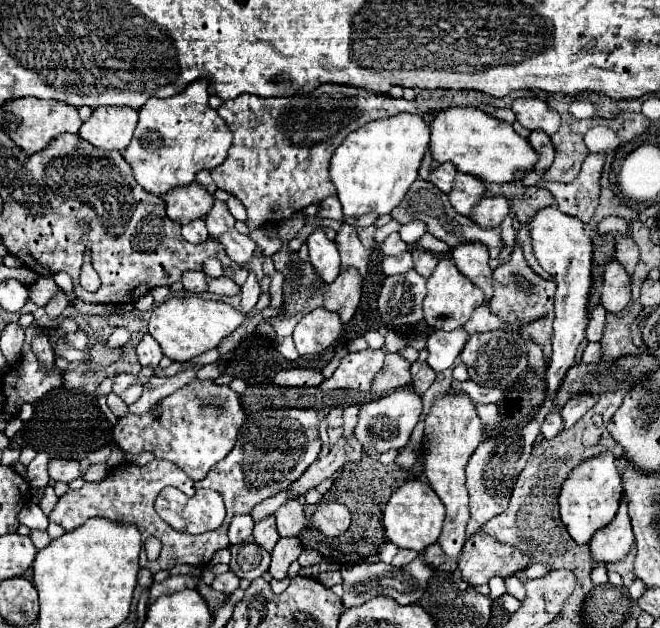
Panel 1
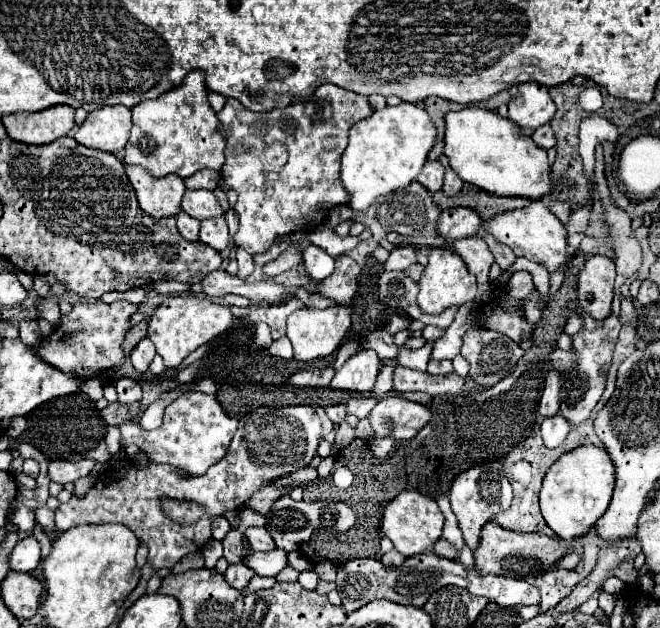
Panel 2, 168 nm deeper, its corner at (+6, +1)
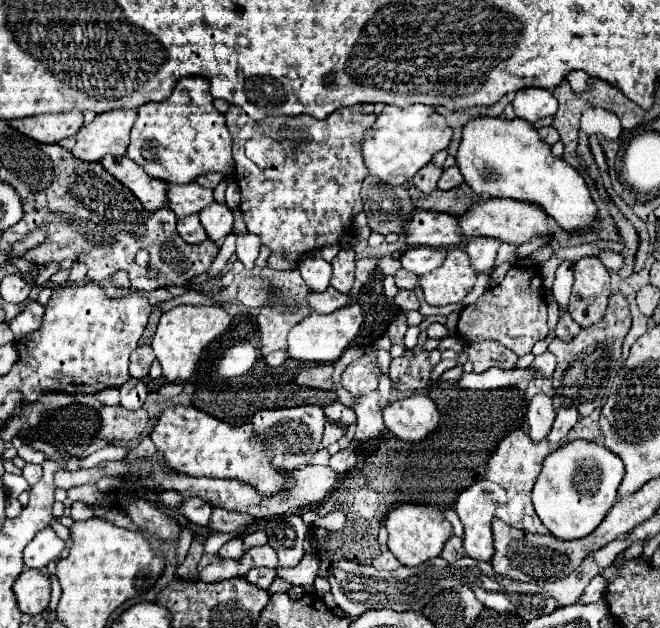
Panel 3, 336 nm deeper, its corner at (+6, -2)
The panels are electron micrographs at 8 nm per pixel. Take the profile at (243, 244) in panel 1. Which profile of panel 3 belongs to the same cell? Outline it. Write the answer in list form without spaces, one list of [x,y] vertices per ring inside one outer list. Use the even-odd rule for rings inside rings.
[[[213,202],[211,206],[207,206],[199,212],[199,218],[201,218],[201,224],[211,242],[223,240],[233,230],[233,214],[225,204]]]

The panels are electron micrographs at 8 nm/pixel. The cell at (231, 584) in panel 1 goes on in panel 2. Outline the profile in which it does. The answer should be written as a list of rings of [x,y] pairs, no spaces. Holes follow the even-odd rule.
[[[229,565],[229,569],[225,571],[225,579],[229,581],[229,585],[237,587],[237,589],[245,589],[249,585],[249,581],[253,579],[255,571],[249,569],[247,565]]]

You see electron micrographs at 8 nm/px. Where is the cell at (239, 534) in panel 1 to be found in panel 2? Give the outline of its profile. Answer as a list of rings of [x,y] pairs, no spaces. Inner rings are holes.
[[[213,517],[213,521],[211,521],[211,537],[213,539],[223,539],[229,529],[231,527],[229,527],[225,517]]]

